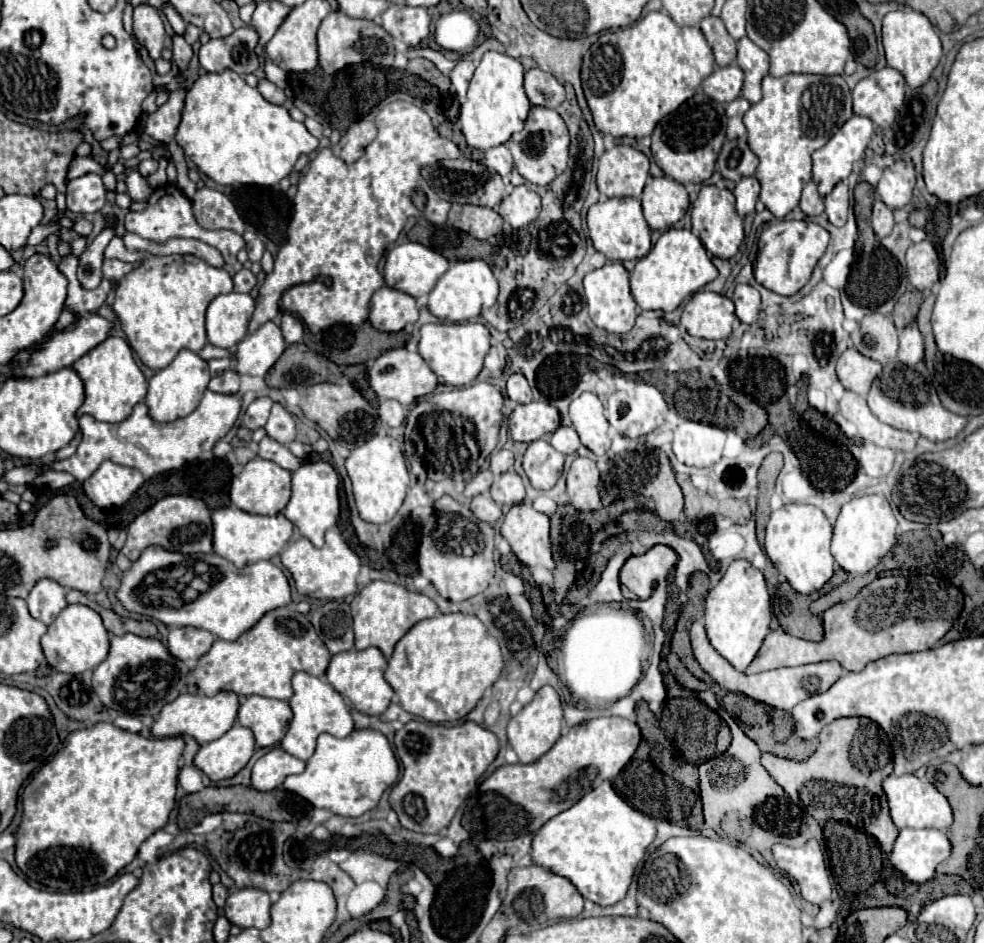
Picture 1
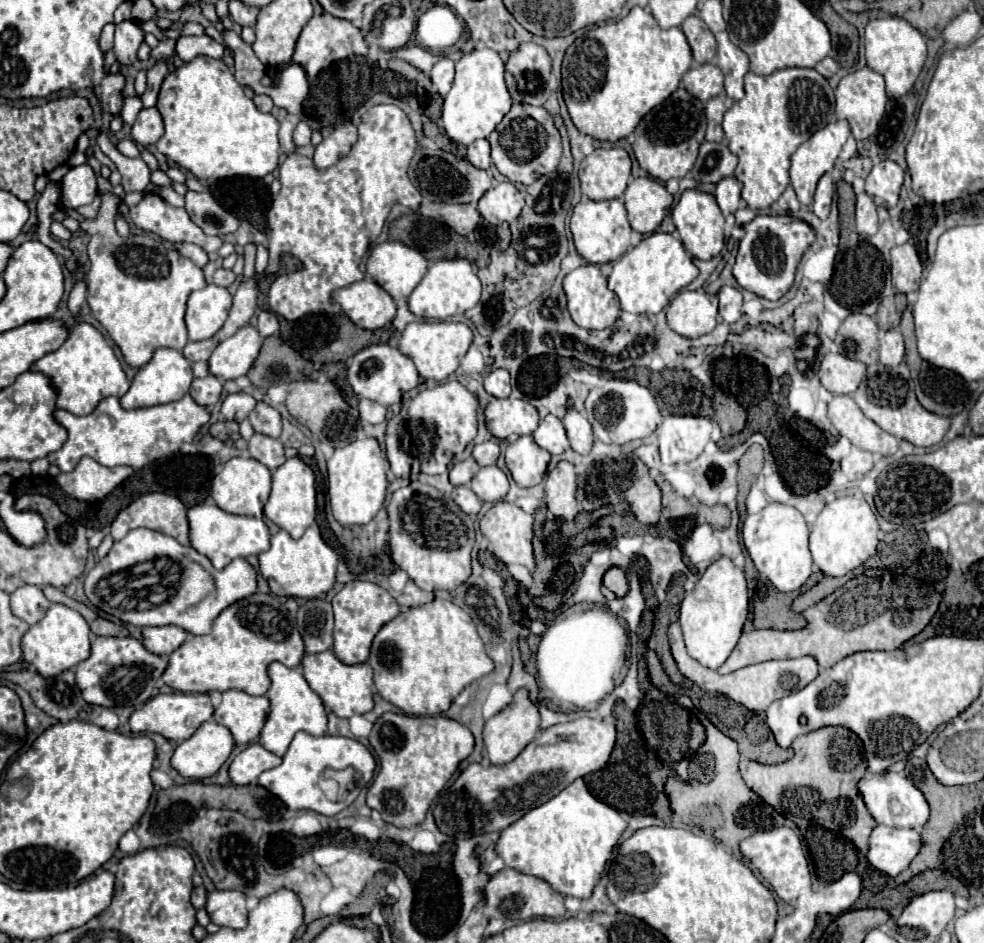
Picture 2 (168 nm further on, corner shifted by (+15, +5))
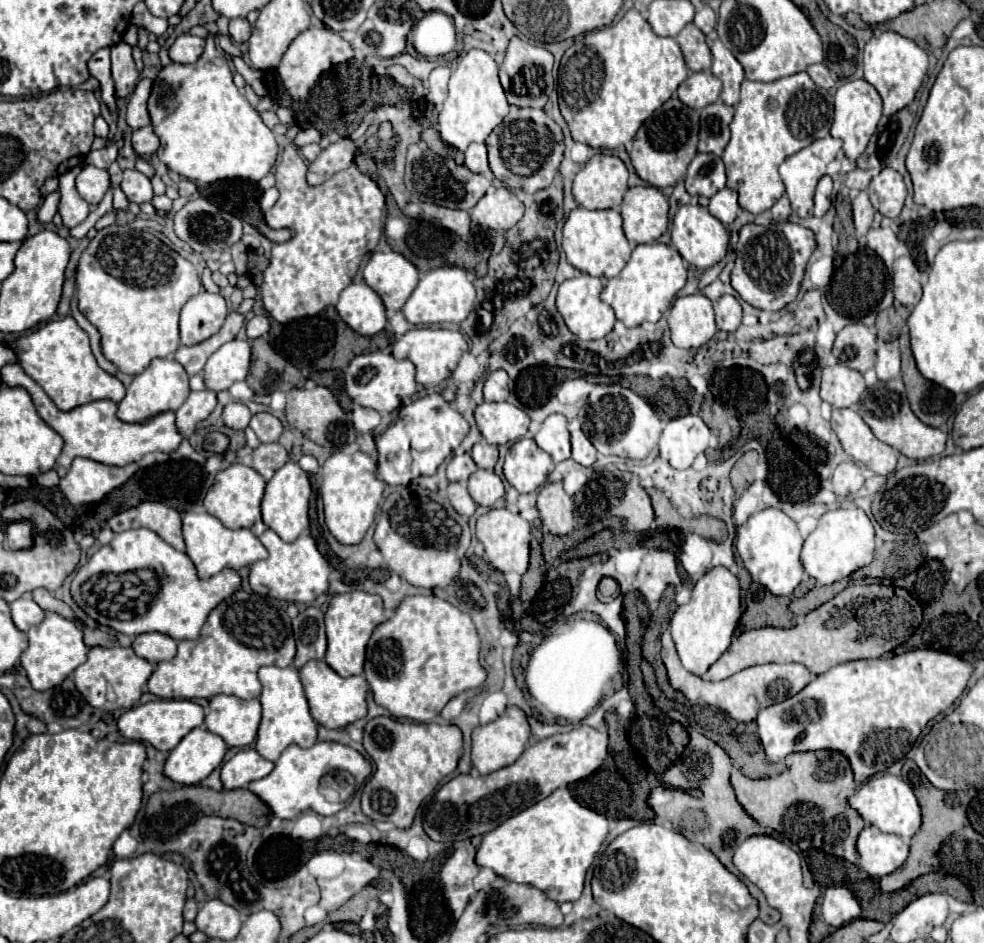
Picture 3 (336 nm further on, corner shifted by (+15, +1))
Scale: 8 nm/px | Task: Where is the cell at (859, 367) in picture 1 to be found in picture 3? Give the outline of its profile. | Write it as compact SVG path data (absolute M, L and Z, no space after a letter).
M844 364L828 366L822 370L820 396L822 400L836 408L854 406L860 400L864 388L866 388L864 376Z

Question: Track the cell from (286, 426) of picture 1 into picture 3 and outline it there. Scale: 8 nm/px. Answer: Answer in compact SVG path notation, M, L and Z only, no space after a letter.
M254 414L250 428L256 432L260 442L278 442L278 436L282 434L282 422L270 414Z

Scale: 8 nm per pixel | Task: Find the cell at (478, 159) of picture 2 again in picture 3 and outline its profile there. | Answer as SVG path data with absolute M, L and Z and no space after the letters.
M470 144L466 150L466 166L472 172L488 174L488 156L486 156L486 144Z

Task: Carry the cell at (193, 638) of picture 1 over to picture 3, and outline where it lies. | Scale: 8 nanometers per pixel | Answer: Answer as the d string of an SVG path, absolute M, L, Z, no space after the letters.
M148 632L136 636L132 648L140 658L152 664L158 664L162 660L172 660L172 656L176 656L176 640L160 632Z

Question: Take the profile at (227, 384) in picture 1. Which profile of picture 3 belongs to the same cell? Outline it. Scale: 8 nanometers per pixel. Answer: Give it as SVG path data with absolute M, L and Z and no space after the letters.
M212 390L190 392L186 402L176 410L176 426L180 434L184 436L192 434L196 424L208 418L214 408L216 408L216 392Z

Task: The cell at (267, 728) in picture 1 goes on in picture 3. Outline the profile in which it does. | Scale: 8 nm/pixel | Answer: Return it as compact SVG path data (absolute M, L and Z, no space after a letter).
M218 694L210 698L208 714L204 726L222 736L224 742L232 746L248 746L254 742L262 718L260 700L242 700L236 696Z

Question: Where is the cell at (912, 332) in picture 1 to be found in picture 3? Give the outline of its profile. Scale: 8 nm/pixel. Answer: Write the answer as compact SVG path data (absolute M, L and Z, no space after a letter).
M882 342L878 348L876 374L880 380L890 380L900 376L900 350L898 342Z

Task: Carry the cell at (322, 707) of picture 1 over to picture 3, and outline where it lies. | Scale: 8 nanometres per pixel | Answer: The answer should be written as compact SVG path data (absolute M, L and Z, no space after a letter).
M264 666L258 670L258 678L262 682L262 722L256 738L256 750L266 758L276 762L288 744L300 744L302 748L310 748L318 740L318 722L312 718L308 700L302 690L302 682L298 670L278 668L278 666Z

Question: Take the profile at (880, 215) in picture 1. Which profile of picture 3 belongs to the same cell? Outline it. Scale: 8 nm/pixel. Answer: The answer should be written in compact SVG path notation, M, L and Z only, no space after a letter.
M860 192L854 200L852 200L852 210L854 210L854 226L856 226L856 236L866 236L866 232L870 230L872 222L874 222L874 208L868 200L866 192Z

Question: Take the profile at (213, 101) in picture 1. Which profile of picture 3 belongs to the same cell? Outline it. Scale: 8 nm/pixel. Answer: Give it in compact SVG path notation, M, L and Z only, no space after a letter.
M206 40L206 50L198 62L170 64L158 74L148 112L160 138L158 158L192 182L212 184L228 178L258 182L276 162L278 142L272 130L234 86L226 54L218 50L214 40Z

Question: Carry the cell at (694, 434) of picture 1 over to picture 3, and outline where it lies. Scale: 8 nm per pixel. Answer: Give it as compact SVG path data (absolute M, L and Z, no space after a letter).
M688 414L666 424L660 436L660 454L664 454L672 468L690 468L694 458L708 448L710 428L700 416Z

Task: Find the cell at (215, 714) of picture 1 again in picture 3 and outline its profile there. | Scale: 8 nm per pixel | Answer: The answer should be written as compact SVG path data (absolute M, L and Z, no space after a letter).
M152 700L126 710L118 720L118 730L128 740L150 742L158 750L172 750L196 726L204 724L204 708L192 700Z

